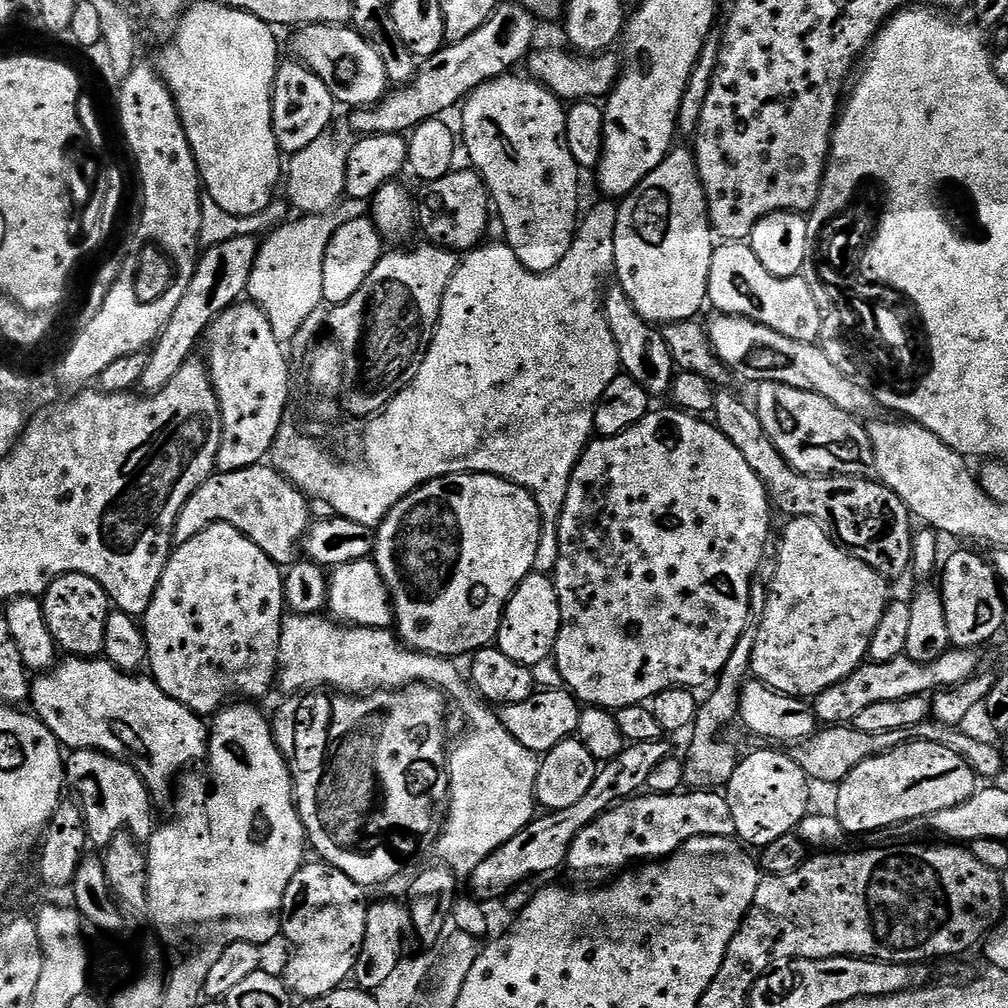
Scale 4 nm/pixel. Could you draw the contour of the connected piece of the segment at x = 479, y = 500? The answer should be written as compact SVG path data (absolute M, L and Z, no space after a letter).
M457 472L455 476L443 476L426 482L389 510L374 532L374 563L376 571L390 597L390 607L394 613L394 632L405 648L414 652L425 652L428 656L441 658L467 657L479 648L489 647L495 641L496 630L500 625L500 615L509 598L519 584L533 572L533 560L540 545L540 511L528 491L509 480L503 480L481 472Z

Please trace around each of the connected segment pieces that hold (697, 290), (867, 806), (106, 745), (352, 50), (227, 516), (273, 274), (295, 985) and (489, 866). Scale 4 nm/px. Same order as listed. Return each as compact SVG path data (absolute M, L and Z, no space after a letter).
M680 146L673 147L668 156L660 163L646 178L635 188L623 197L618 204L618 226L614 230L614 276L617 276L618 287L624 291L626 298L638 310L643 320L653 326L677 323L679 320L696 320L700 315L700 307L705 307L708 299L708 279L710 278L710 262L712 261L712 249L714 247L714 233L712 223L708 220L708 199L704 193L704 184L700 180L700 171L696 165L695 155Z
M913 740L854 766L835 791L834 815L845 833L880 832L907 820L923 821L966 802L978 791L978 777L967 760L953 749L932 741Z
M65 655L47 672L37 675L30 684L31 711L56 735L65 749L95 748L128 764L144 780L153 801L169 799L178 774L205 759L208 755L210 728L201 717L182 702L170 698L155 680L144 674L129 674L103 658Z
M306 24L295 29L291 55L305 64L330 90L337 105L349 104L349 109L377 104L389 91L390 81L378 50L356 33L356 29L343 24Z
M258 463L253 468L234 470L233 472L216 472L207 476L186 498L172 531L173 545L179 546L190 542L194 534L206 530L215 524L234 526L262 554L266 554L274 563L287 566L297 559L302 548L305 532L308 531L310 501L289 480L284 479L271 466Z
M346 198L338 209L301 215L263 239L251 268L247 295L267 314L274 338L281 346L295 338L302 324L323 303L322 262L330 238L346 222L365 219L370 213L371 201Z
M323 862L305 863L290 878L290 882L284 891L284 903L282 905L282 936L293 944L292 957L288 965L282 971L282 979L288 985L293 997L301 1001L317 1000L326 994L330 994L335 988L341 987L344 980L353 975L356 970L356 961L360 958L360 943L366 934L366 914L369 901L364 900L365 889L354 883L342 870Z
M663 739L629 743L613 760L607 761L597 771L590 790L586 790L586 794L582 794L582 798L578 798L574 806L557 812L548 810L540 814L544 816L537 815L533 818L525 828L518 830L518 834L514 834L514 838L510 838L510 842L498 846L482 862L478 862L470 874L473 894L484 900L492 900L495 896L518 887L523 880L528 880L531 876L540 876L543 872L554 871L555 868L563 869L577 834L586 826L590 826L594 818L598 818L610 808L615 808L620 801L637 795L647 785L650 770L654 770L654 766L670 754L670 748L664 743Z

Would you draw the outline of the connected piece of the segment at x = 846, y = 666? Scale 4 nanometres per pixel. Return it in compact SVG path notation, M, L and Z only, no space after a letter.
M798 516L787 523L780 540L780 556L775 557L776 573L767 588L765 608L758 616L760 625L754 628L750 672L776 692L814 698L823 688L837 684L859 664L865 663L872 635L878 630L878 622L890 599L889 581L865 560L837 543L817 517Z

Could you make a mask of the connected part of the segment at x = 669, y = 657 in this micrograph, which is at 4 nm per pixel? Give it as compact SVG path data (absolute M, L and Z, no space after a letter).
M683 410L671 411L649 411L648 415L643 416L637 424L630 426L624 432L620 432L616 436L593 439L588 447L580 453L580 461L574 466L572 477L568 483L566 502L562 506L560 521L556 524L556 571L554 573L554 583L558 596L558 606L560 607L560 629L558 630L558 638L556 639L554 659L563 680L563 687L571 692L577 701L584 706L615 710L625 708L631 704L644 704L651 700L653 696L657 696L663 688L675 686L677 688L699 689L699 684L704 684L708 679L711 678L712 680L720 675L726 666L727 659L730 658L731 651L735 648L735 644L739 642L740 636L749 627L747 624L748 614L750 615L749 600L751 598L751 582L755 576L755 571L758 570L759 564L766 559L767 552L764 551L768 548L768 535L772 532L772 512L774 513L774 505L768 499L768 491L764 489L764 484L758 478L758 474L754 474L754 470L750 470L746 458L742 458L742 454L738 454L734 442L730 442L730 438L726 438L726 434L722 434L715 423L708 421L707 424L704 421L707 419L701 418L696 414L689 414Z

